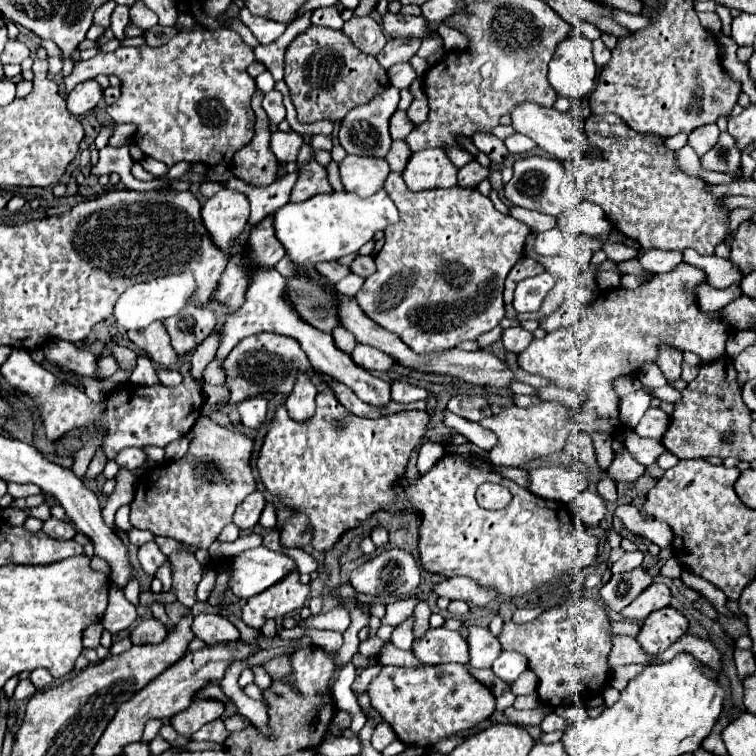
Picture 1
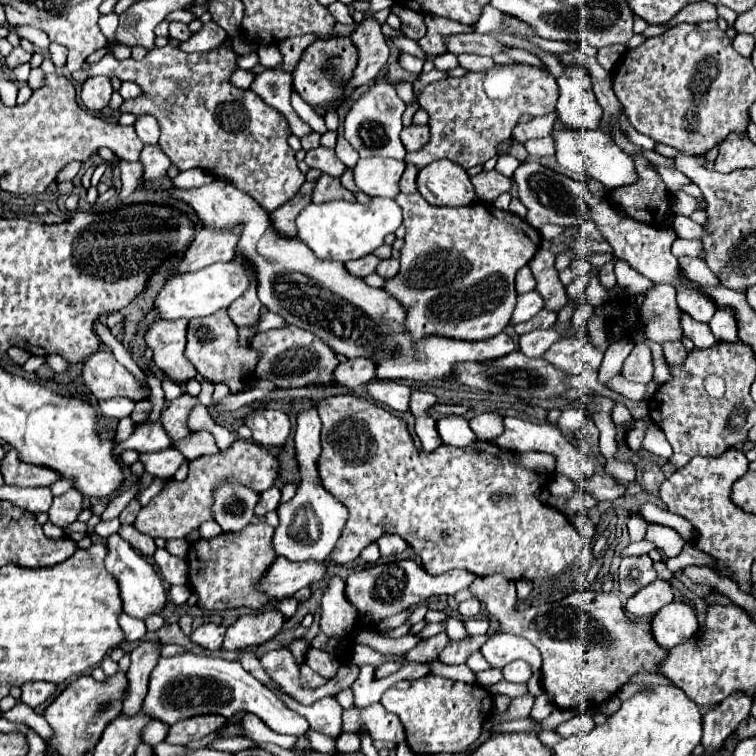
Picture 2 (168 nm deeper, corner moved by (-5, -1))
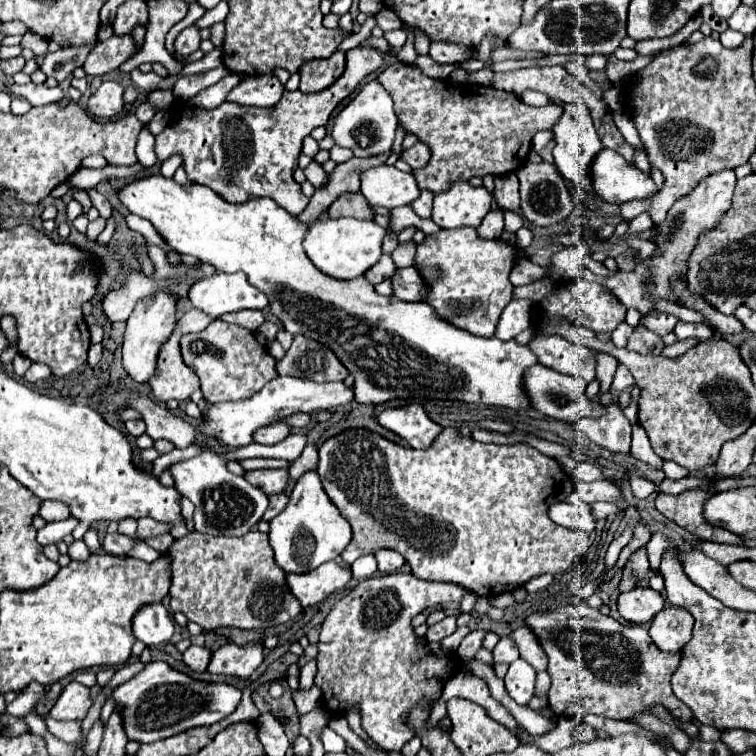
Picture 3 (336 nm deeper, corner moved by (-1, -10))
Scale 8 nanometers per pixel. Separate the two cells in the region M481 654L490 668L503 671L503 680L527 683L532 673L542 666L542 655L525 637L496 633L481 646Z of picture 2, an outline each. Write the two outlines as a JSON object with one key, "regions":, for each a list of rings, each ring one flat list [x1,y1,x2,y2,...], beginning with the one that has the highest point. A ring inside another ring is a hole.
{"regions":[[[496,633,489,636,481,646,481,654,490,668,502,669,510,661,524,660,531,666,532,672,539,671,542,666,542,655,535,645,525,637,512,634]],[[524,660,510,661,501,671,503,671,503,680,511,683,527,683,533,673,531,666]]]}

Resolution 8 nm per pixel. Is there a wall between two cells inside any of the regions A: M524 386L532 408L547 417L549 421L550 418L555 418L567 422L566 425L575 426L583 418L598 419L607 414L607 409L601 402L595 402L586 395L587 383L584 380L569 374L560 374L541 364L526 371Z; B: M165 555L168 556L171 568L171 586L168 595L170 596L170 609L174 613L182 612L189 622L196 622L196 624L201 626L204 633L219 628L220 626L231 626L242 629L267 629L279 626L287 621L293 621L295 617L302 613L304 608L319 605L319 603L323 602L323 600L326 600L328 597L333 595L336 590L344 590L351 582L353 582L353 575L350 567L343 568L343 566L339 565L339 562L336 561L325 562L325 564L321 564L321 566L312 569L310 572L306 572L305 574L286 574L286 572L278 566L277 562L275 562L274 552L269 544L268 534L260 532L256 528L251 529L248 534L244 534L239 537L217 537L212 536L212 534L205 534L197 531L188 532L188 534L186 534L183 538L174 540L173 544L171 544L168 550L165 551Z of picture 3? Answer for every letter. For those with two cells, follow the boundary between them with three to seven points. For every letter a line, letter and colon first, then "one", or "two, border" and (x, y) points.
A: one
B: two, border (288, 575), (285, 578), (288, 588), (303, 608)

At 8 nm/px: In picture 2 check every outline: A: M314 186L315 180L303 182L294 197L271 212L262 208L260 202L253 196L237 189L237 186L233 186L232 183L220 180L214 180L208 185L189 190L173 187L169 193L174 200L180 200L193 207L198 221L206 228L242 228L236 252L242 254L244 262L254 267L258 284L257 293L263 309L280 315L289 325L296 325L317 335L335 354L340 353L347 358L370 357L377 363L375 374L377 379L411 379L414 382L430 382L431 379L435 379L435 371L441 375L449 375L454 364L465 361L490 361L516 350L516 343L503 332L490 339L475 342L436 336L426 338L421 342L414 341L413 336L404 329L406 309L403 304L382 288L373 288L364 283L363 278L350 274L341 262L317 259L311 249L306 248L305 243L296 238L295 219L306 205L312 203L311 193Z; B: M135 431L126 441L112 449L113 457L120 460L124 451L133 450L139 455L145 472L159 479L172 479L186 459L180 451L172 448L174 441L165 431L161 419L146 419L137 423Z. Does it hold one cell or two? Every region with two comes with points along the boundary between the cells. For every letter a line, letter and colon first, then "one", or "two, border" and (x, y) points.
A: two, border (270, 212), (269, 223), (273, 229), (284, 236), (295, 238)
B: two, border (171, 448), (155, 451), (140, 453)

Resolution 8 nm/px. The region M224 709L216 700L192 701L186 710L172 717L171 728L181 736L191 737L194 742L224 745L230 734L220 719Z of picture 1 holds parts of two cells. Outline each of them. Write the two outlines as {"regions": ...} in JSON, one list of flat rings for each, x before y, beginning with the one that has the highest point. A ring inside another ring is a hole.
{"regions":[[[216,700,192,701,186,710,172,717,171,728,181,736,191,737,204,725,220,718,224,709,224,705]],[[220,718,214,720,212,723,208,723,194,733,191,736,191,739,194,742,203,743,203,742,216,742,216,744,224,745,225,739,229,738,230,732,226,730,224,721]]]}

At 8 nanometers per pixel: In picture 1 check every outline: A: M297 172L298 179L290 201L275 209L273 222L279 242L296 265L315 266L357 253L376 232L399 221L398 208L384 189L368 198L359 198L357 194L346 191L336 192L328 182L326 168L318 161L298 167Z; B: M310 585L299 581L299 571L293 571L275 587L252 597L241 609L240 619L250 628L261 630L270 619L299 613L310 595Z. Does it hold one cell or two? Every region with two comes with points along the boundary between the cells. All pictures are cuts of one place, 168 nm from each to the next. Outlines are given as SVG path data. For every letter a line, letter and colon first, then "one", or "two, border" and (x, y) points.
A: two, border (335, 191), (316, 194), (303, 201), (289, 202)
B: one

